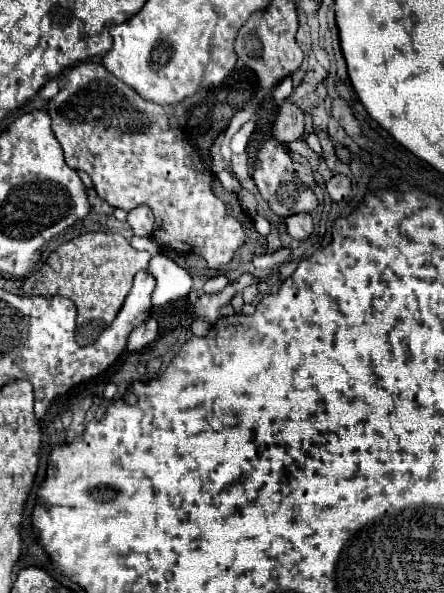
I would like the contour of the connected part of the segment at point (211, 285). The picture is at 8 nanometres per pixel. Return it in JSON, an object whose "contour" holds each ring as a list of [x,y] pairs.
{"contour":[[[215,276],[215,278],[209,278],[207,282],[205,282],[205,286],[203,286],[203,290],[205,292],[221,292],[225,286],[227,286],[227,278],[225,276]]]}

